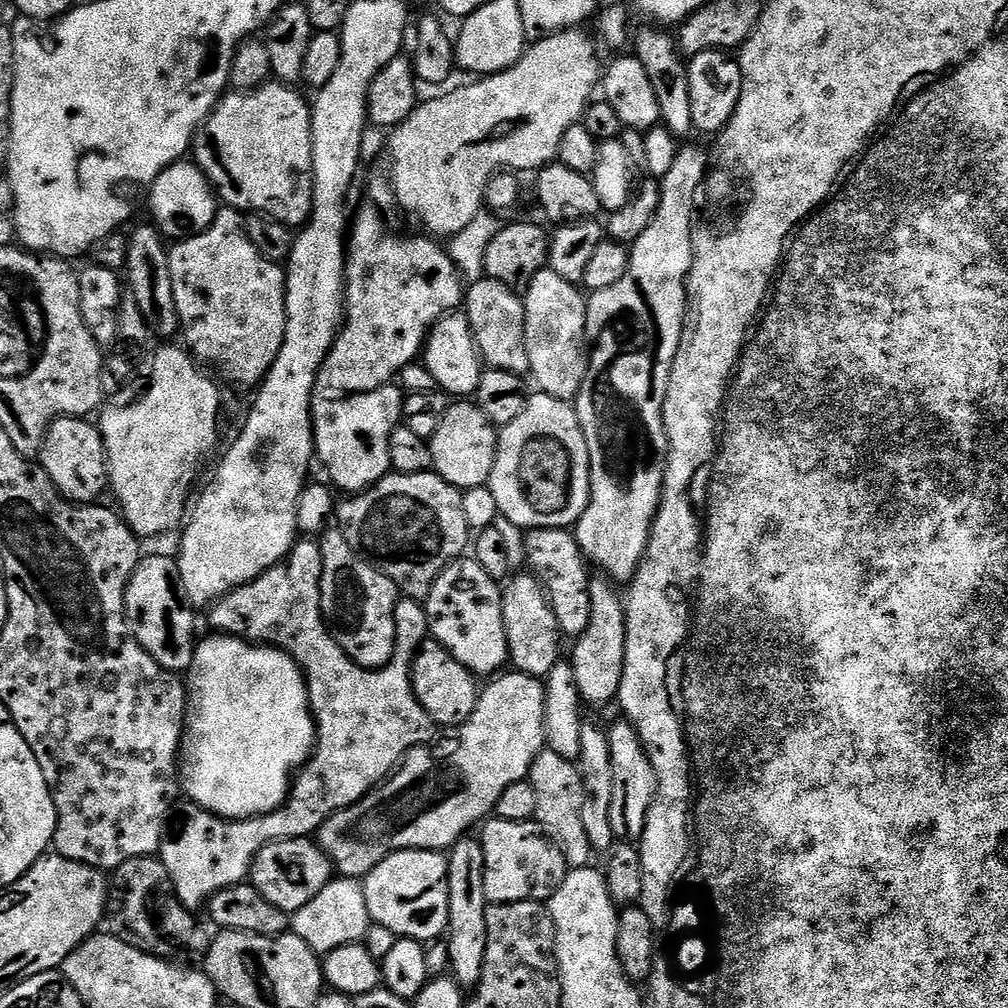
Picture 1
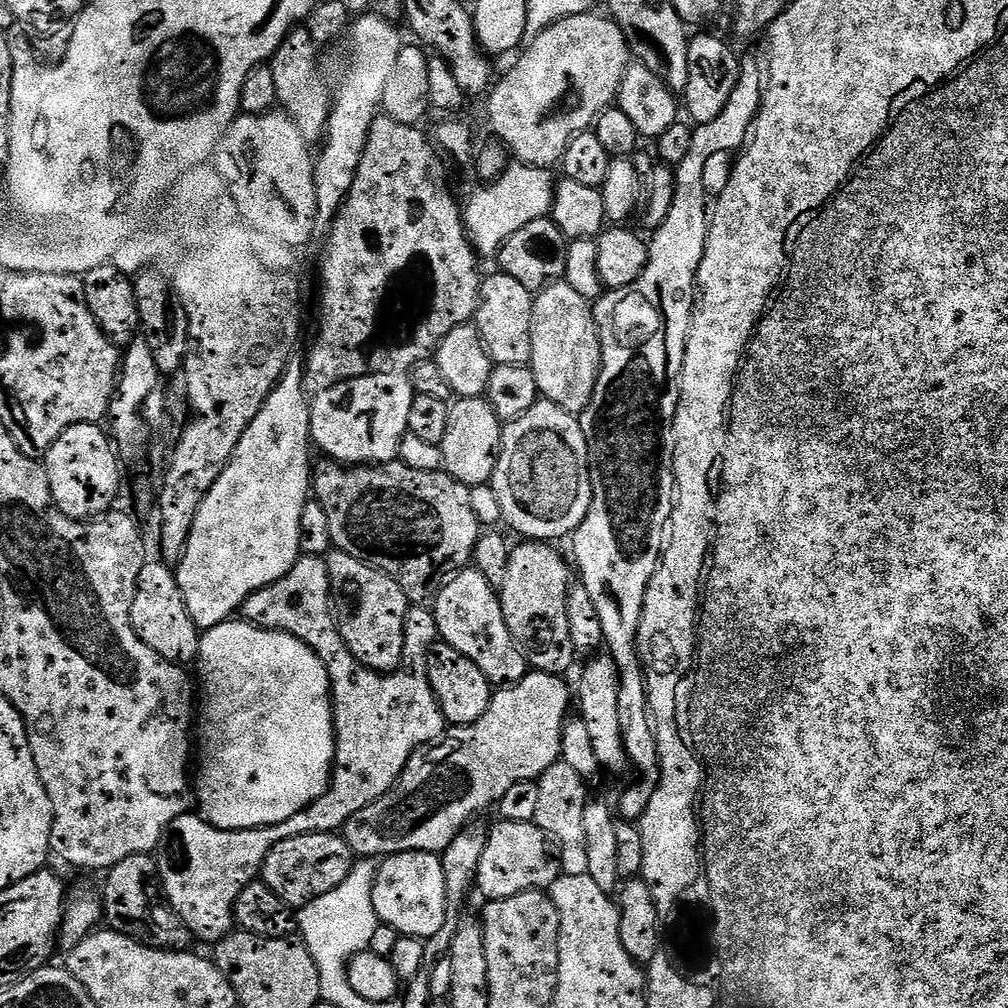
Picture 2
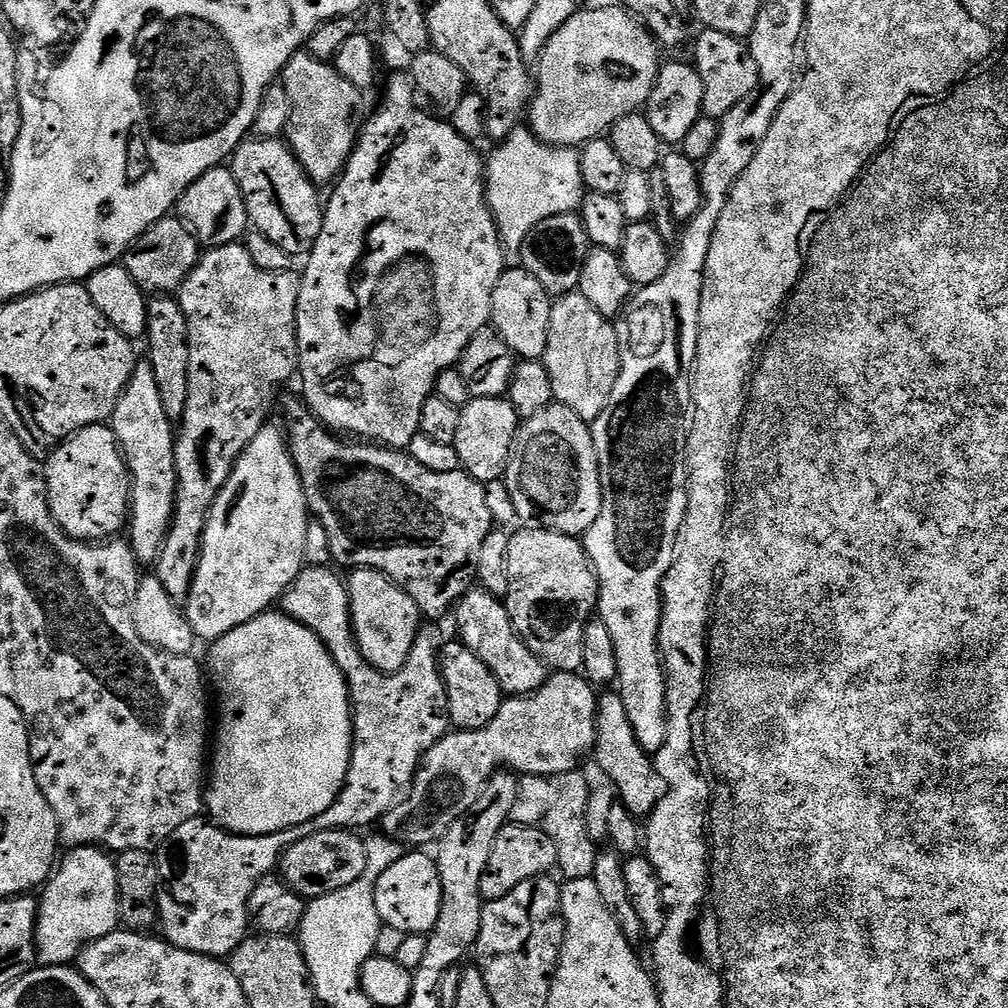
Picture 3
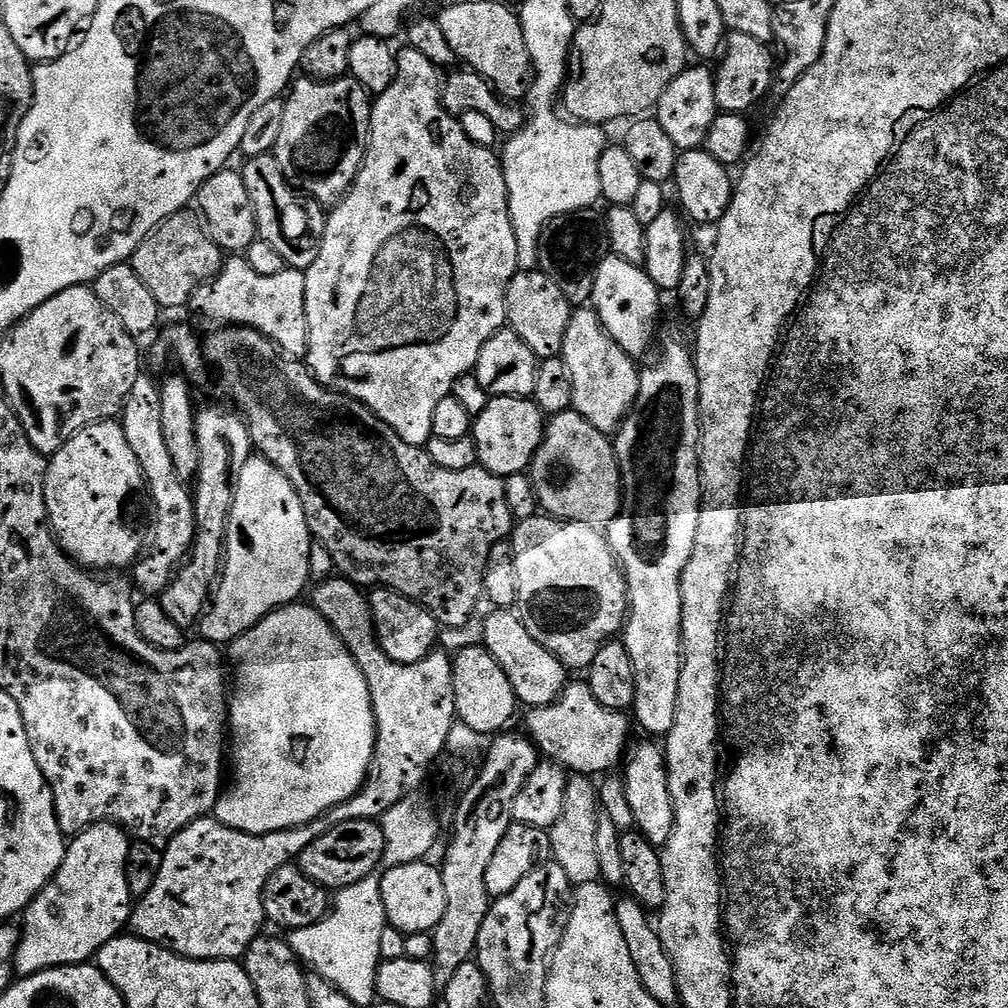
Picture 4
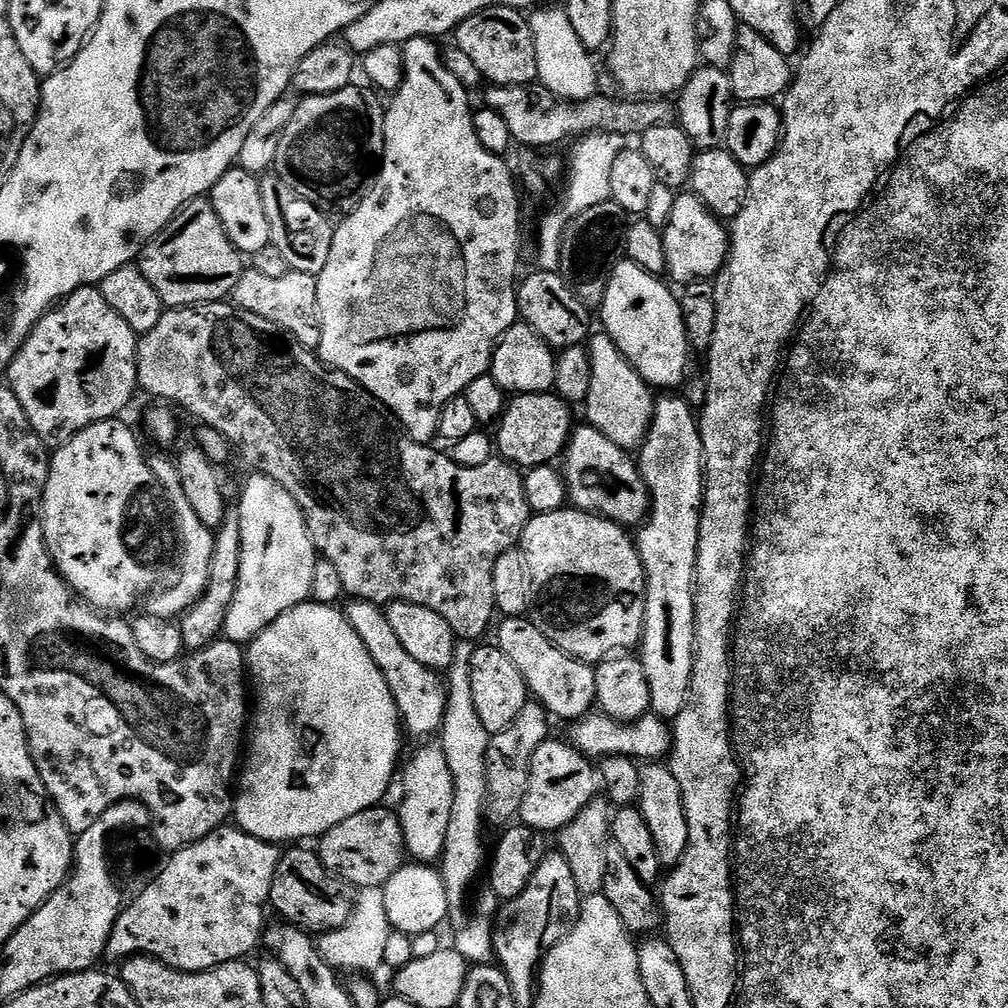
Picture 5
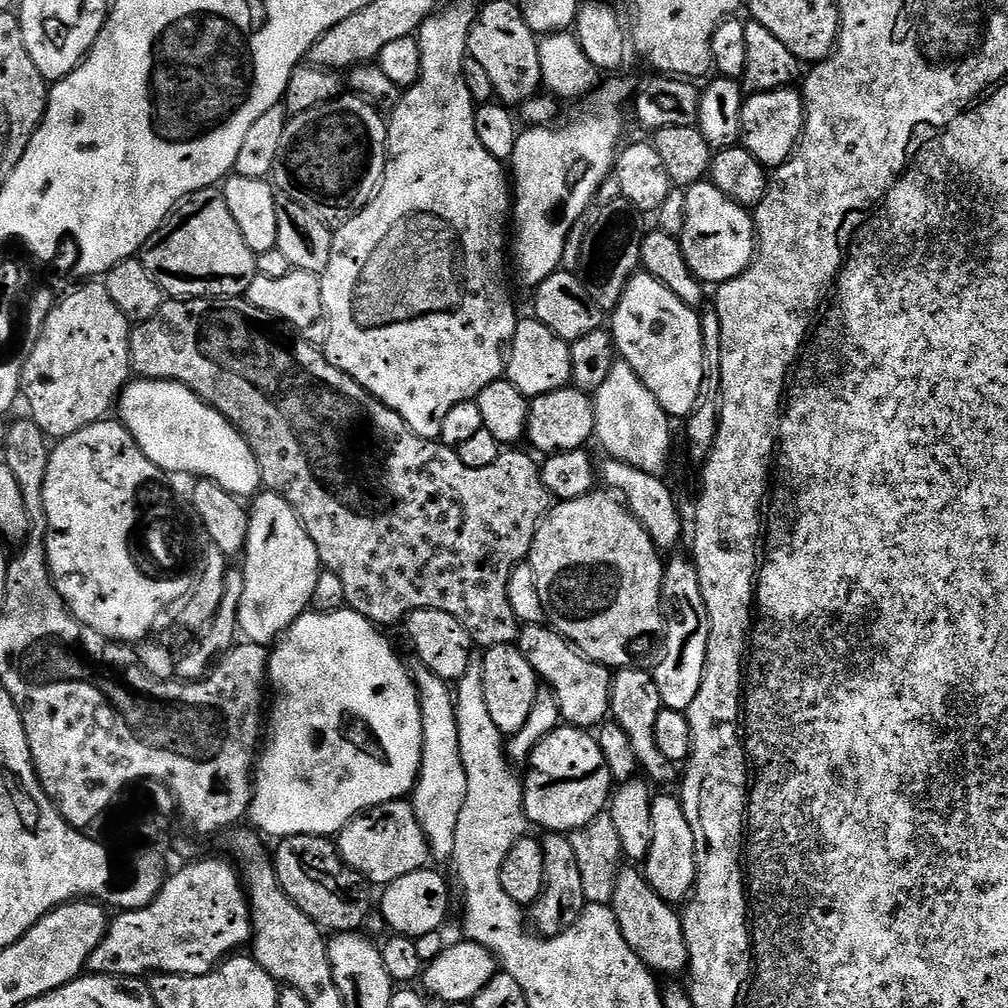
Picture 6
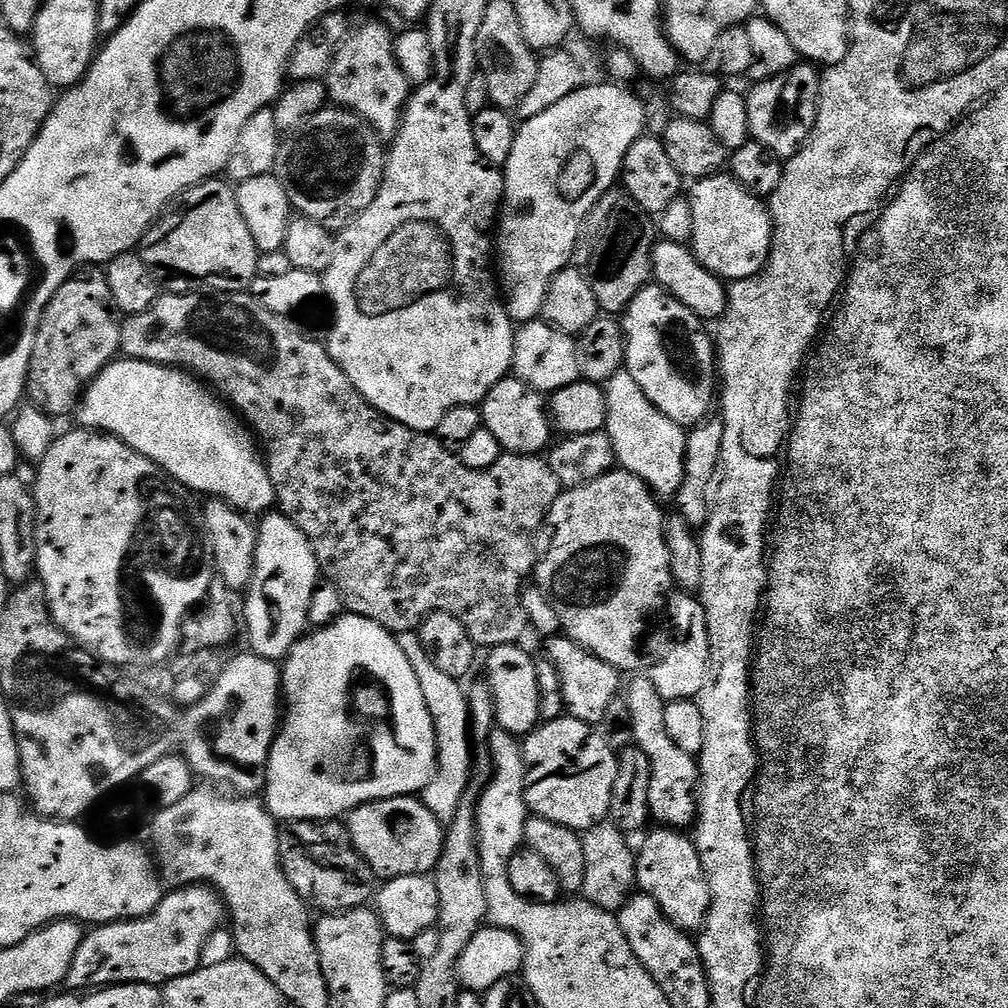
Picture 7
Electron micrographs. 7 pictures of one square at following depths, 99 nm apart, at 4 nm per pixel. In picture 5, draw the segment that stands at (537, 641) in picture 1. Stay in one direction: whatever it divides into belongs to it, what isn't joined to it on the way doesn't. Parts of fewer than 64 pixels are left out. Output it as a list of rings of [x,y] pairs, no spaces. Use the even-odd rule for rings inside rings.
[[[565,506],[557,512],[533,515],[522,537],[525,552],[522,558],[528,567],[528,579],[532,582],[535,607],[536,604],[540,607],[541,618],[535,621],[538,630],[542,630],[558,650],[593,666],[621,650],[635,649],[644,634],[648,581],[636,541],[624,532],[627,531],[621,525],[604,516]]]

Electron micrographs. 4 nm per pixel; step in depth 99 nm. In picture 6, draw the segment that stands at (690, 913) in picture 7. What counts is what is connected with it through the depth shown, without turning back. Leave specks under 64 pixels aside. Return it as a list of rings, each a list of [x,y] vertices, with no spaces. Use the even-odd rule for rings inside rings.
[[[653,795],[650,822],[654,822],[654,839],[650,841],[648,857],[642,862],[642,871],[652,889],[663,900],[676,906],[689,899],[691,890],[696,885],[697,855],[694,830],[690,830],[684,806],[675,795]]]

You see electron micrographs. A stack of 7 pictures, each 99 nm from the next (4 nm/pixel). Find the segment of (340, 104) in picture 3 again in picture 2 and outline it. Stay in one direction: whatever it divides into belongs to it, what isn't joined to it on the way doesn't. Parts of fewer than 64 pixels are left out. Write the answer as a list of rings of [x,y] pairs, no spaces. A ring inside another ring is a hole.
[[[297,26],[289,32],[282,46],[278,46],[273,54],[270,67],[274,74],[279,107],[296,123],[298,130],[302,130],[309,142],[323,141],[324,134],[328,131],[334,96],[330,88],[328,92],[329,81],[322,75],[318,63],[318,45],[314,38],[310,38],[307,27]]]

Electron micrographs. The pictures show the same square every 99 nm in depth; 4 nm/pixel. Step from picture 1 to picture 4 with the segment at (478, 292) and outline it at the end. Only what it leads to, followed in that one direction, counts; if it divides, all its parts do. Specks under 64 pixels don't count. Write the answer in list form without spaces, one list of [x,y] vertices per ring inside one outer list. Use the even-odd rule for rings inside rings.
[[[539,270],[517,271],[506,290],[506,310],[507,327],[516,332],[526,346],[530,346],[537,361],[549,360],[563,353],[566,326],[570,326],[574,305],[566,298],[566,294],[562,294],[554,278]]]

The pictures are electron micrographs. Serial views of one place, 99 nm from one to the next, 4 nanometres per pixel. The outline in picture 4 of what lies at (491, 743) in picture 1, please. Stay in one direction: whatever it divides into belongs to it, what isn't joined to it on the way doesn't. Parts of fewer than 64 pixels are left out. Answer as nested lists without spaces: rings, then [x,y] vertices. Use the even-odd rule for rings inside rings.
[[[570,682],[565,686],[563,694],[553,704],[545,708],[531,709],[527,715],[528,717],[524,720],[525,729],[523,728],[523,731],[528,739],[535,744],[537,753],[541,757],[559,764],[569,773],[591,777],[595,777],[596,772],[608,774],[615,769],[612,767],[616,763],[617,767],[625,759],[626,749],[630,744],[630,739],[628,740],[629,717],[624,712],[615,712],[606,706],[602,706],[602,702],[598,702],[598,698],[594,698],[587,682],[580,682],[580,684]]]

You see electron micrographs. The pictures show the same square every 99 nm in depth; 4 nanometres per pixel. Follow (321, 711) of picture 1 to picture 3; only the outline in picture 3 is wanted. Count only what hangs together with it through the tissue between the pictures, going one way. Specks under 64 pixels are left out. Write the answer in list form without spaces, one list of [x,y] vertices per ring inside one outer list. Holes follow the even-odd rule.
[[[305,567],[294,578],[294,582],[284,591],[278,604],[285,616],[297,620],[306,626],[326,646],[334,658],[338,670],[348,679],[348,694],[352,697],[352,761],[346,774],[340,796],[318,818],[300,824],[297,828],[288,828],[285,832],[275,832],[265,836],[238,836],[224,831],[215,823],[204,818],[182,822],[174,834],[170,834],[158,849],[160,866],[160,887],[156,893],[158,924],[164,932],[163,939],[168,943],[194,954],[231,957],[250,932],[248,903],[254,886],[266,875],[277,871],[284,851],[302,838],[310,838],[315,832],[325,832],[331,828],[361,830],[367,824],[383,821],[384,815],[399,801],[402,793],[412,783],[421,758],[450,731],[448,718],[448,695],[444,679],[440,677],[440,648],[446,642],[446,635],[436,622],[428,622],[420,629],[418,643],[412,649],[406,670],[399,672],[380,672],[362,658],[356,635],[352,629],[352,615],[348,609],[348,585],[332,573],[331,567]]]

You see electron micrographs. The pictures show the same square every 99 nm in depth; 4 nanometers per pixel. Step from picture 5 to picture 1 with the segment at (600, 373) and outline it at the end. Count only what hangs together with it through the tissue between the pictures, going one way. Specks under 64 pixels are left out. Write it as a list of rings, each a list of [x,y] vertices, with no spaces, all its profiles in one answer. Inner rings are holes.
[[[545,270],[528,283],[523,293],[526,310],[526,354],[530,354],[528,372],[535,387],[559,400],[575,401],[588,373],[586,345],[586,296],[577,285],[566,282],[557,272]]]

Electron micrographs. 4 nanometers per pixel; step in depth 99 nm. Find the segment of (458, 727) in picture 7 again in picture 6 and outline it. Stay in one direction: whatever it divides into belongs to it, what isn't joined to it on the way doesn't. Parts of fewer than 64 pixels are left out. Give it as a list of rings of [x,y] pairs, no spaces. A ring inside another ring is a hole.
[[[409,655],[406,667],[416,686],[420,698],[420,721],[422,722],[422,744],[420,775],[410,796],[410,803],[424,837],[428,840],[431,855],[444,862],[451,861],[454,850],[454,830],[458,826],[458,814],[466,798],[466,770],[462,766],[458,746],[458,724],[456,702],[449,681],[438,678],[415,656]]]

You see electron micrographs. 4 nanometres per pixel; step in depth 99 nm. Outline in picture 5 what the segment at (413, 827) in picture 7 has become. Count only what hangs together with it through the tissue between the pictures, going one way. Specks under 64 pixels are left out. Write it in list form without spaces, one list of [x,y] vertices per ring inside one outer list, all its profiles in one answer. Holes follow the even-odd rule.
[[[384,806],[367,808],[346,818],[346,822],[325,832],[319,844],[318,855],[329,872],[360,890],[383,888],[384,883],[402,867],[400,817],[395,811],[387,812]]]

